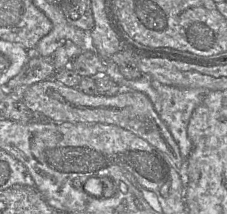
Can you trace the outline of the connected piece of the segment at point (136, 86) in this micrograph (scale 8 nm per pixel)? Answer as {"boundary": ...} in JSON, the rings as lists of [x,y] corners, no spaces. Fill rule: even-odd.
{"boundary":[[[107,61],[106,63],[106,73],[115,82],[117,82],[122,89],[132,89],[146,94],[152,101],[155,110],[159,114],[160,118],[167,125],[172,136],[178,143],[181,156],[183,158],[183,166],[179,168],[180,176],[182,176],[182,182],[184,187],[187,184],[187,159],[192,151],[192,142],[188,136],[188,124],[190,118],[197,108],[197,106],[202,102],[204,96],[209,91],[204,88],[181,88],[175,86],[169,86],[160,83],[156,79],[142,74],[138,79],[129,80],[126,79],[118,69],[117,65],[113,61]]]}

